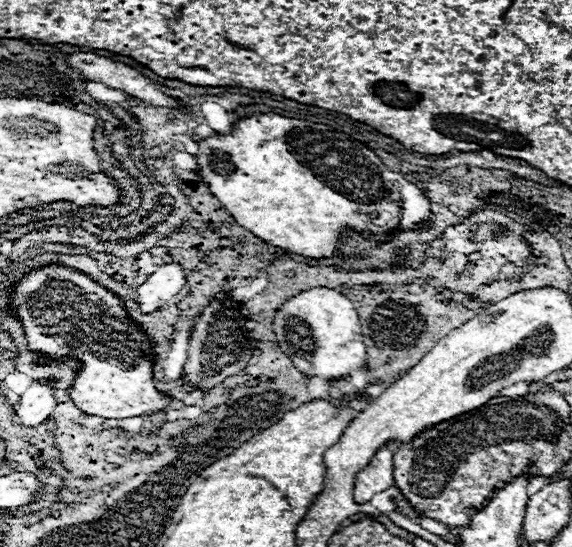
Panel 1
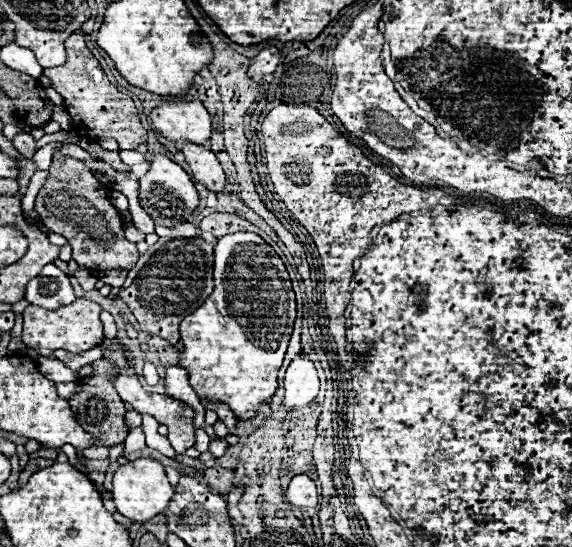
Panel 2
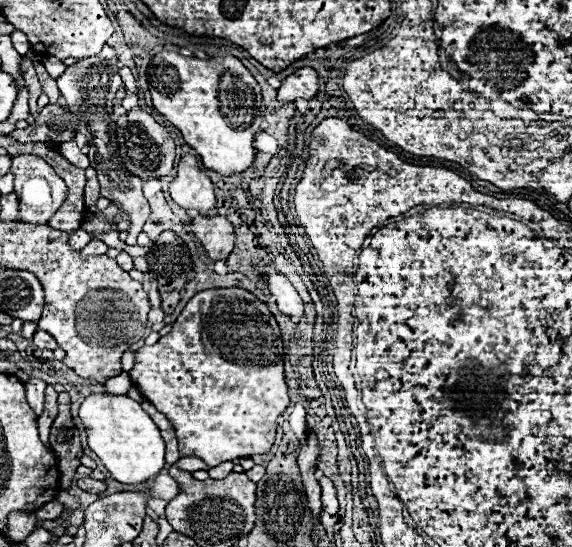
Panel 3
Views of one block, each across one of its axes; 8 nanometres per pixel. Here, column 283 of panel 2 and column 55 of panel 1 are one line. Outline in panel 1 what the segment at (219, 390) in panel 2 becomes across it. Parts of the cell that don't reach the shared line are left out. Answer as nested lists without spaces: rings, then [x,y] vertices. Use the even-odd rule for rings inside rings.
[[[66,264],[36,266],[16,282],[8,306],[24,328],[30,352],[46,354],[50,360],[78,360],[82,364],[72,378],[68,398],[84,414],[124,420],[170,406],[170,396],[154,384],[154,352],[146,332],[128,318],[124,302],[116,294],[84,272]]]

